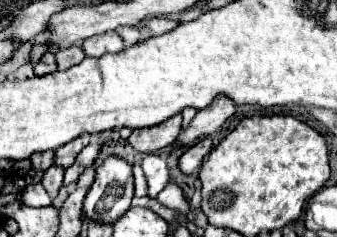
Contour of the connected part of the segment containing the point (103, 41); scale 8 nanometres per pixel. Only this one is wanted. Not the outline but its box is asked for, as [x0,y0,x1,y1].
[82,30,124,58]

